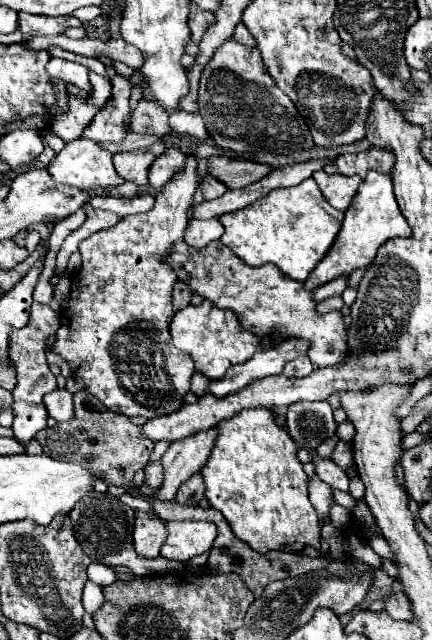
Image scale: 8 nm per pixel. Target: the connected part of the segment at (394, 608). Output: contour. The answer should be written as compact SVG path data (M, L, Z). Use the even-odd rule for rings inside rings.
M392 593L390 595L390 599L386 601L386 613L392 615L394 619L402 619L402 621L412 621L414 619L412 605L410 605L410 601L404 593Z

